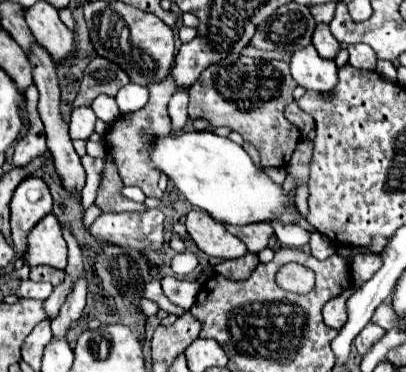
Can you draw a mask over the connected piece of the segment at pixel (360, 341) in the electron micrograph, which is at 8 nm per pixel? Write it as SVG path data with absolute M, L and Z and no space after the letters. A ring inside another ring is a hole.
M370 321L370 323L358 333L358 337L354 339L354 345L356 345L358 353L364 355L364 351L368 351L368 347L370 347L376 339L380 339L380 335L384 335L384 329L382 329L380 325L376 325L376 323Z

